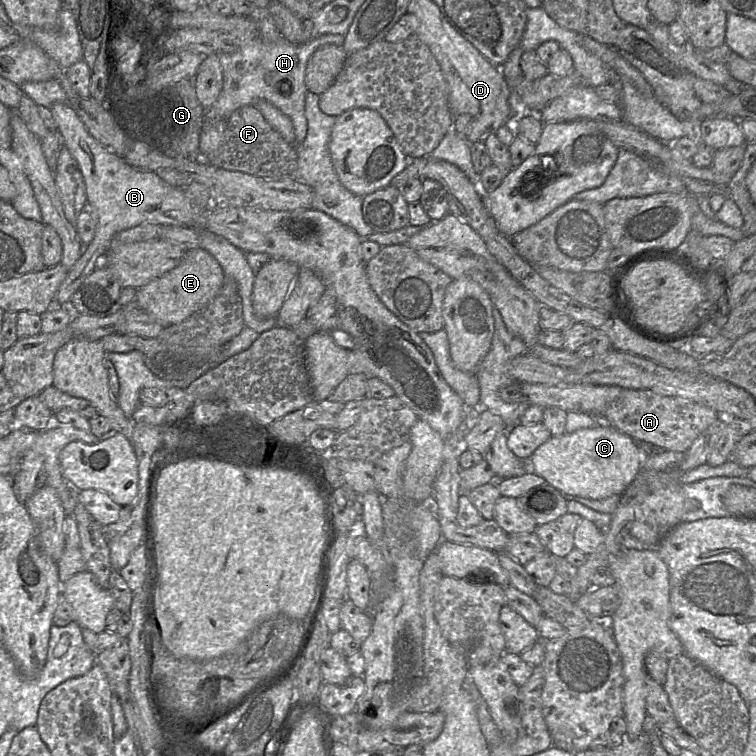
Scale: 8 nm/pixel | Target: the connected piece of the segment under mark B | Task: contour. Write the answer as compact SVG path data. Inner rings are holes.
M54 103L51 112L57 123L63 145L76 160L84 178L87 203L97 214L97 226L92 241L83 247L81 257L69 269L61 283L54 304L69 305L73 294L98 266L102 264L106 252L110 249L113 237L126 229L141 224L172 225L204 229L224 237L243 253L265 253L272 259L281 259L309 269L316 273L325 284L328 293L333 294L338 313L338 325L335 330L348 333L353 341L352 349L338 346L330 332L318 331L304 341L305 362L312 389L312 401L326 400L335 388L350 375L364 375L378 378L392 387L397 398L407 405L418 419L426 421L442 437L449 438L459 429L465 417L465 404L459 395L447 384L440 373L429 347L414 332L399 320L381 302L370 286L365 263L360 259L359 245L362 239L357 233L331 216L315 209L293 211L267 211L258 208L198 208L186 197L184 189L172 186L155 172L141 170L129 165L123 158L101 145L86 129L85 125L67 103Z

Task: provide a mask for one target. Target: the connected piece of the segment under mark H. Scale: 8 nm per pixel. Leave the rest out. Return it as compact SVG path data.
M328 34L314 37L303 44L289 42L284 37L270 43L258 35L247 44L241 45L234 53L218 55L223 71L223 87L216 102L208 109L209 115L226 119L234 111L265 99L290 118L295 132L295 146L298 146L307 134L305 100L308 89L305 72L308 60L325 45L343 47L344 40L345 36Z

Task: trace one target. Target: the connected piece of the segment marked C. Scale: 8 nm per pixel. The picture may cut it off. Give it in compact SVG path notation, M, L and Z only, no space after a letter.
M614 427L582 428L551 438L529 459L530 470L563 495L602 500L622 495L642 470L639 443Z

